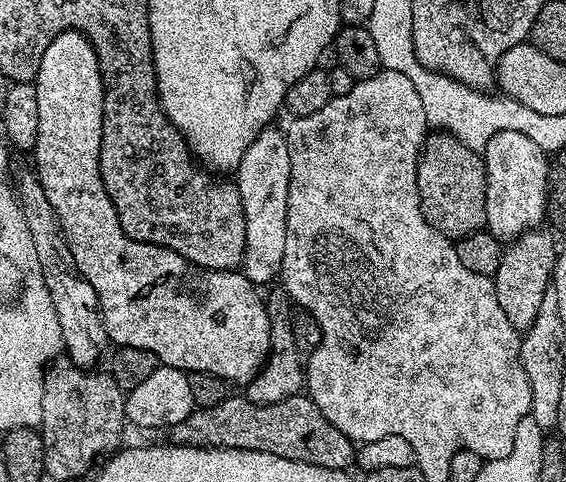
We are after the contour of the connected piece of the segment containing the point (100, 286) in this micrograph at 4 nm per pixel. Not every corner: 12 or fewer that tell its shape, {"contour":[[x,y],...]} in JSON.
{"contour":[[74,29],[39,63],[35,174],[108,340],[248,383],[244,273],[131,239],[103,187],[105,88]]}

